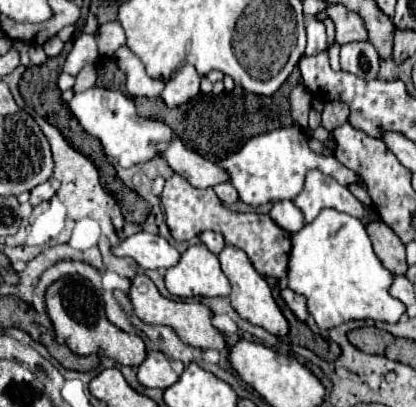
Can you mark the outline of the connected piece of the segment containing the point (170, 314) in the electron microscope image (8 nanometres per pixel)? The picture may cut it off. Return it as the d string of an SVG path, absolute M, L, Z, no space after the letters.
M137 274L133 280L131 280L131 292L129 292L129 298L131 298L131 304L133 304L133 310L135 314L143 320L143 322L149 322L149 324L163 324L163 326L171 326L177 336L189 344L189 346L195 346L195 348L201 348L201 350L225 350L227 348L227 342L225 342L225 336L213 326L211 318L213 318L213 312L203 304L203 302L175 302L175 300L169 300L165 296L161 296L161 292L157 290L157 286L143 274Z

